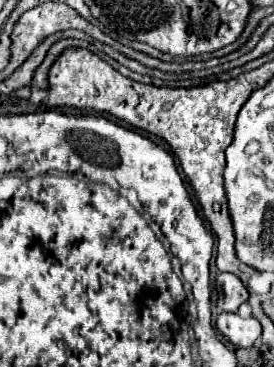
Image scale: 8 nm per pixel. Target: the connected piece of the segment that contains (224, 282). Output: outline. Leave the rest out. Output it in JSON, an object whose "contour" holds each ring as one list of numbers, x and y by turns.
{"contour":[[218,274,216,290,220,290,216,308,222,312,236,312,242,302,248,302,250,296,246,286,234,274]]}

